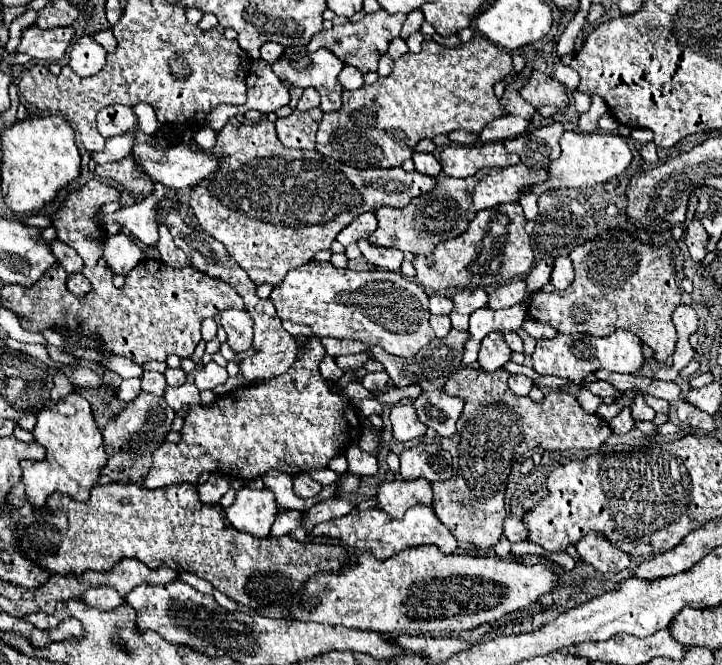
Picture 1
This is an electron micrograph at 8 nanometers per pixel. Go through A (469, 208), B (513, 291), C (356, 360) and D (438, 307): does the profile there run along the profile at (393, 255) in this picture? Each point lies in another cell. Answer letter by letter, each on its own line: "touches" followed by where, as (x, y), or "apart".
A: touches (384, 246)
B: apart
C: apart
D: apart

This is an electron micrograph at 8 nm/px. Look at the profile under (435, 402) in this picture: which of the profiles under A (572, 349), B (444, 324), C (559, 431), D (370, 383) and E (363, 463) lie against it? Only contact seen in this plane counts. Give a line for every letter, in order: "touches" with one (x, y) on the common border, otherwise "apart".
A: apart
B: apart
C: touches (460, 413)
D: apart
E: apart

